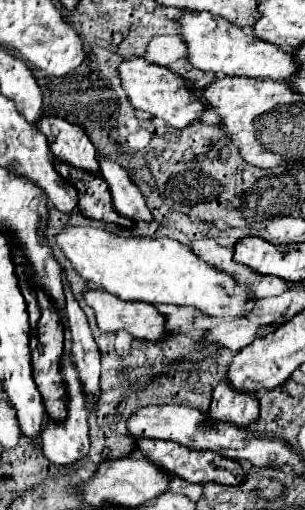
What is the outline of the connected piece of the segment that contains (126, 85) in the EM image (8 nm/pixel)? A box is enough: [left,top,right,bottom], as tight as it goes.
[119,57,205,129]

